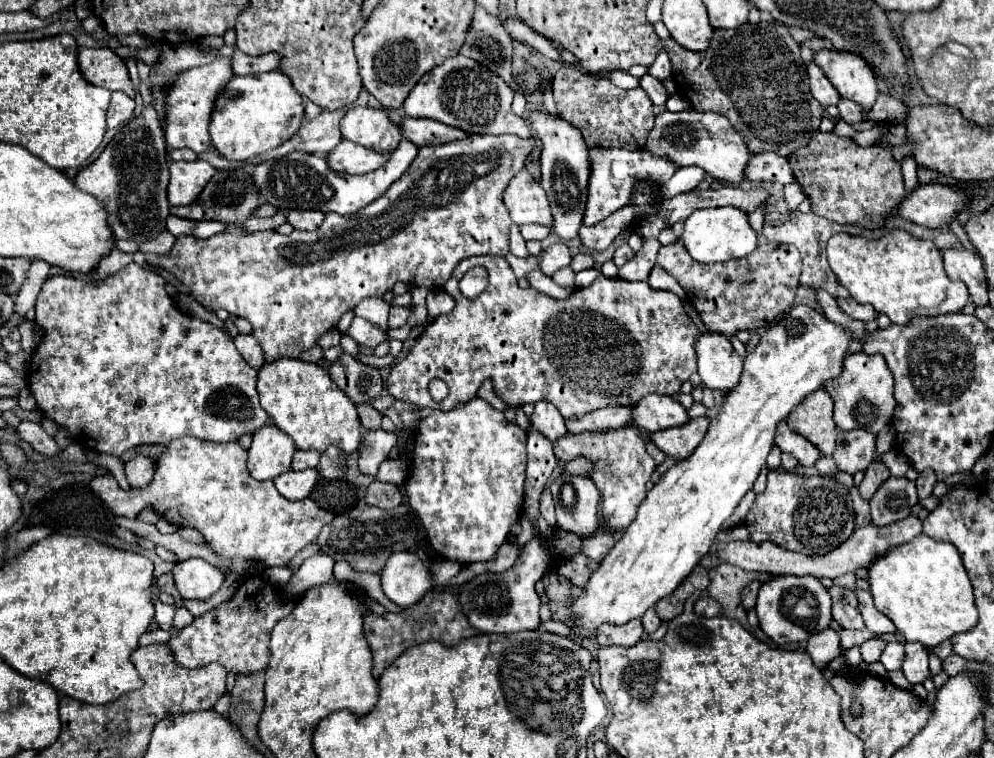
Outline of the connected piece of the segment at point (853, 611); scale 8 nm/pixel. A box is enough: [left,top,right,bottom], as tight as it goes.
[830,585,864,629]

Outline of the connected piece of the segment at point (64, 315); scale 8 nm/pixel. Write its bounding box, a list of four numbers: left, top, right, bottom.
[26,263,268,457]

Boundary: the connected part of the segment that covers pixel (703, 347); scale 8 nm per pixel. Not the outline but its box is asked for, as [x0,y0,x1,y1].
[696,333,744,393]

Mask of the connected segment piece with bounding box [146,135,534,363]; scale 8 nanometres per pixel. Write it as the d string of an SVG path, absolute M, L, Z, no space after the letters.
M470 135L462 141L452 141L452 143L444 143L444 145L426 145L418 151L418 157L414 159L414 165L410 167L410 173L406 173L406 177L402 177L400 181L396 181L388 191L386 197L380 197L378 201L374 201L374 205L368 205L358 217L352 217L348 221L348 217L338 217L336 213L326 213L324 223L320 225L320 229L316 231L292 231L288 237L276 233L276 231L262 231L262 233L252 233L246 235L242 233L242 229L238 225L228 225L228 229L224 233L218 233L210 239L196 239L196 237L178 237L174 243L174 249L170 255L158 257L158 255L146 255L146 259L154 265L162 265L166 271L170 271L172 275L176 275L190 291L192 297L202 303L204 307L218 311L218 309L226 309L232 317L244 317L252 323L254 327L254 337L258 339L258 343L264 349L266 355L266 363L274 363L282 357L290 357L290 359L298 359L298 355L306 349L310 349L312 345L316 345L318 337L324 335L326 331L334 329L342 317L342 313L352 311L362 299L366 297L382 297L386 291L390 291L394 287L394 283L404 281L410 285L418 285L418 287L426 287L426 289L442 289L446 285L446 281L450 279L450 273L454 271L454 267L468 257L474 255L508 255L510 249L510 225L512 219L508 215L508 209L502 201L502 193L508 187L510 179L524 167L528 155L534 149L534 139L522 139L516 135Z

